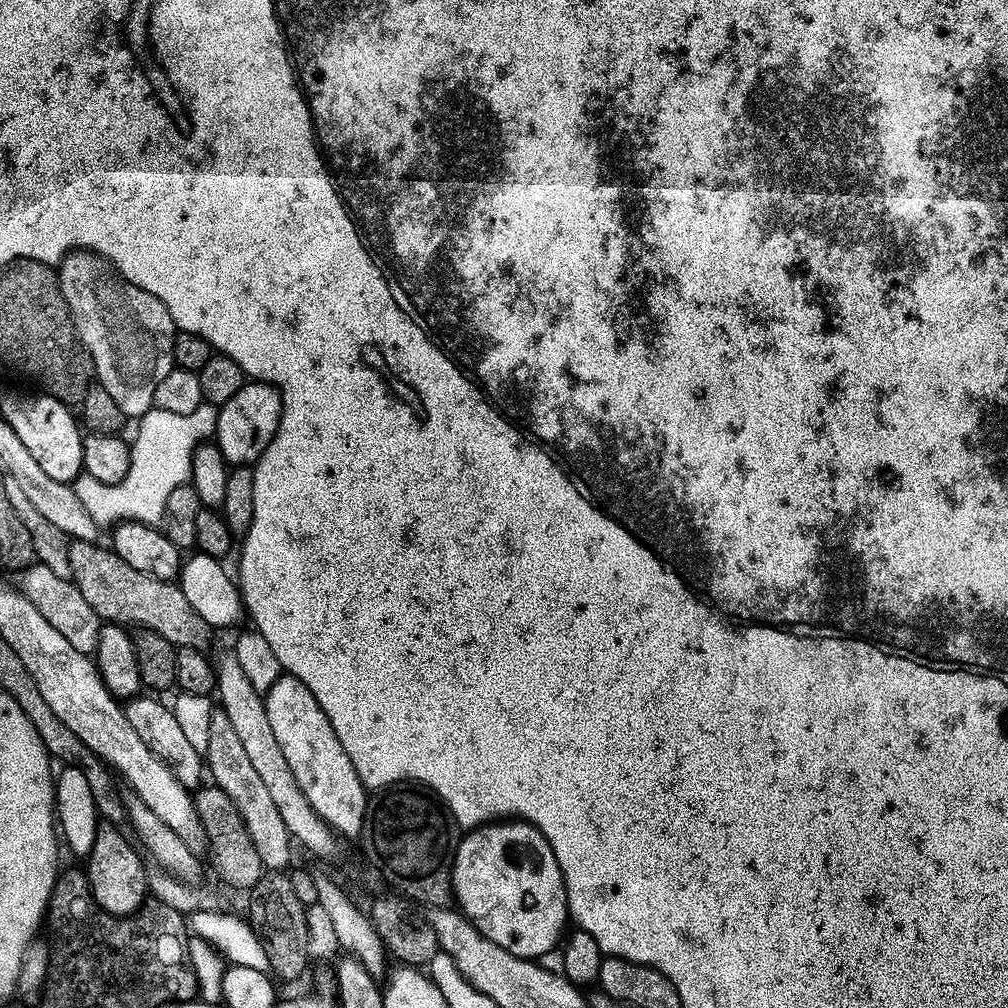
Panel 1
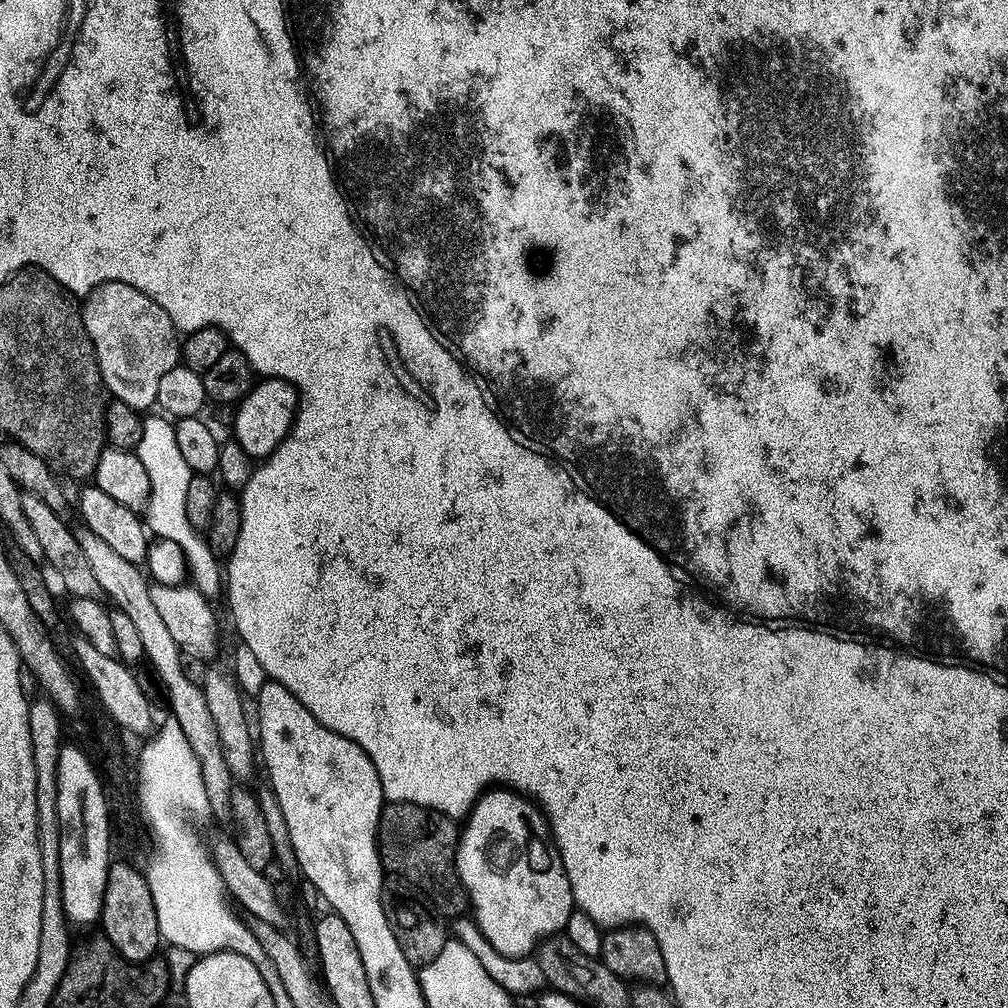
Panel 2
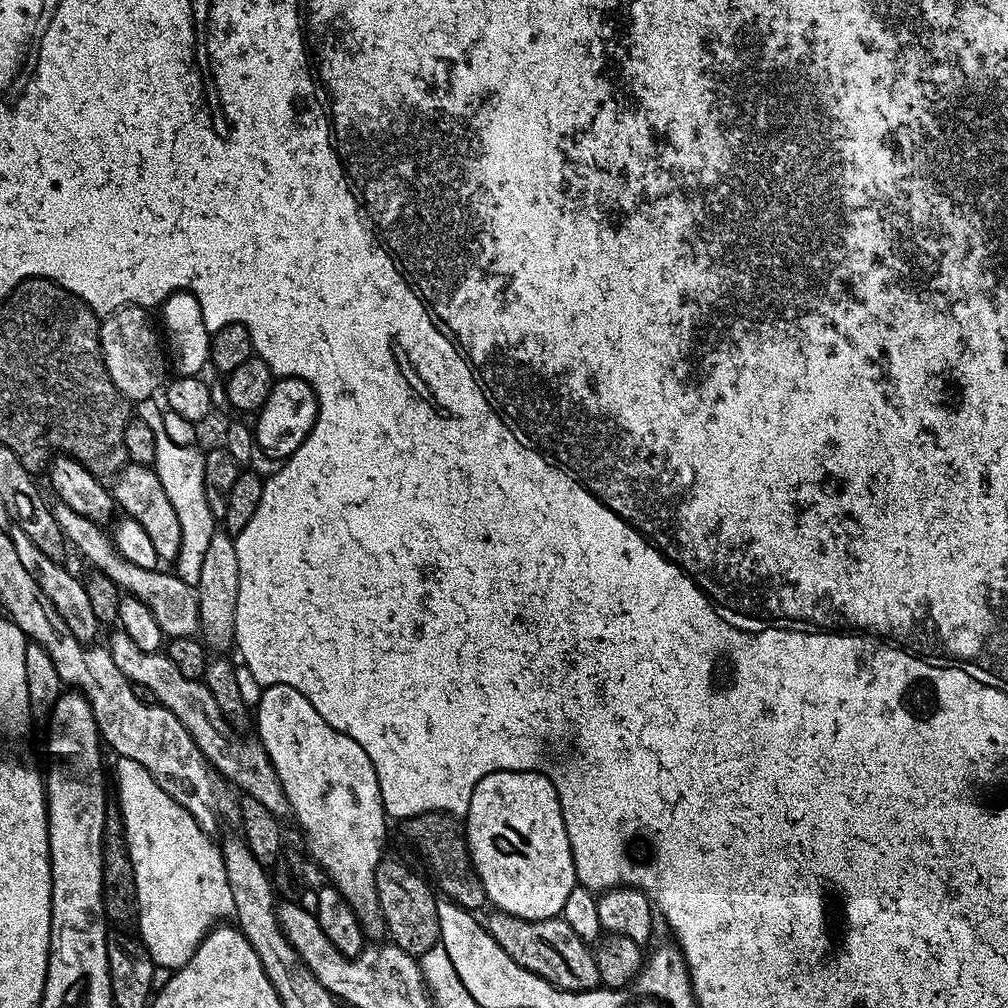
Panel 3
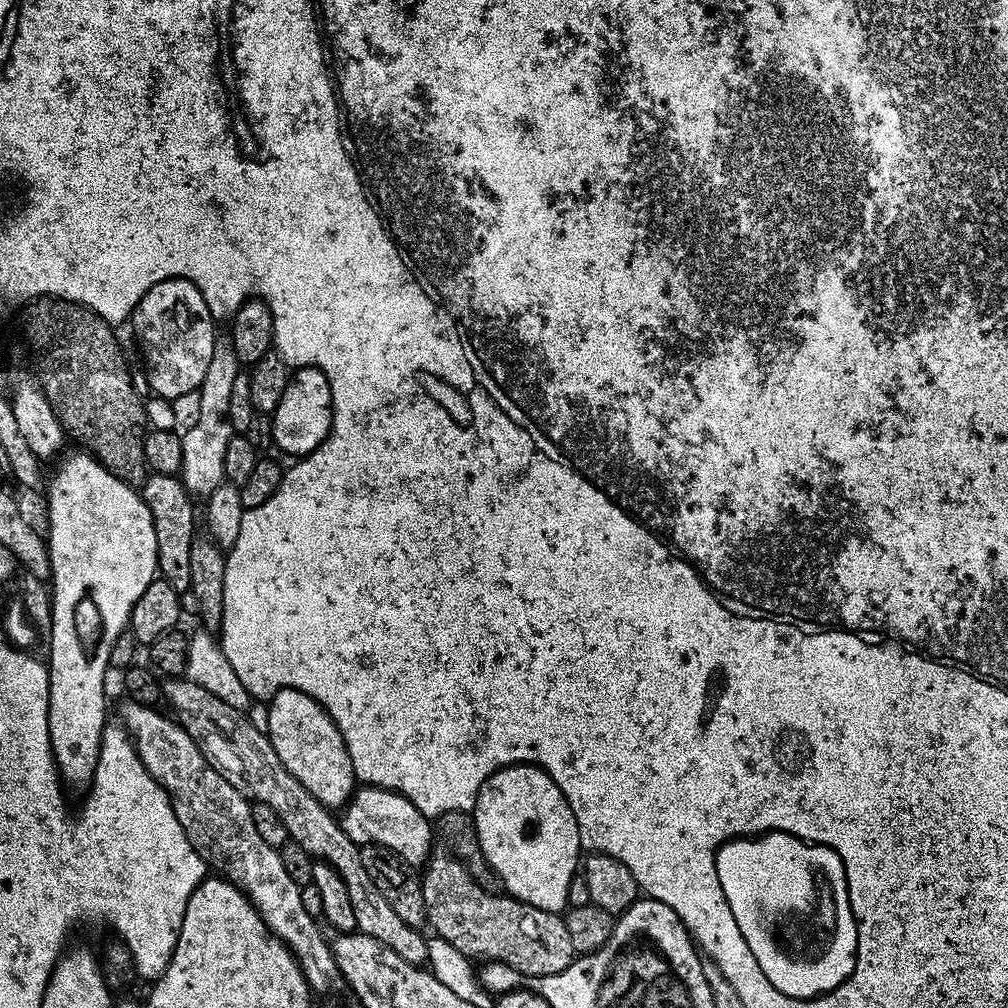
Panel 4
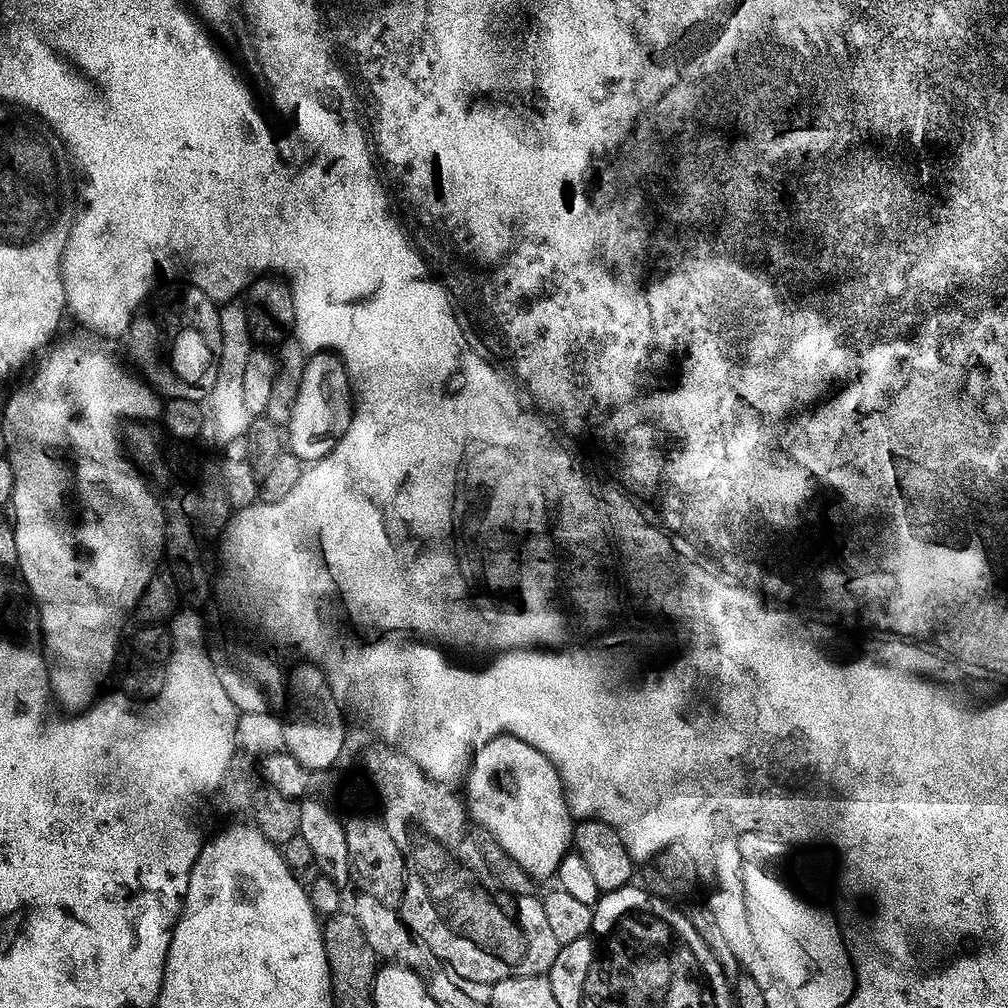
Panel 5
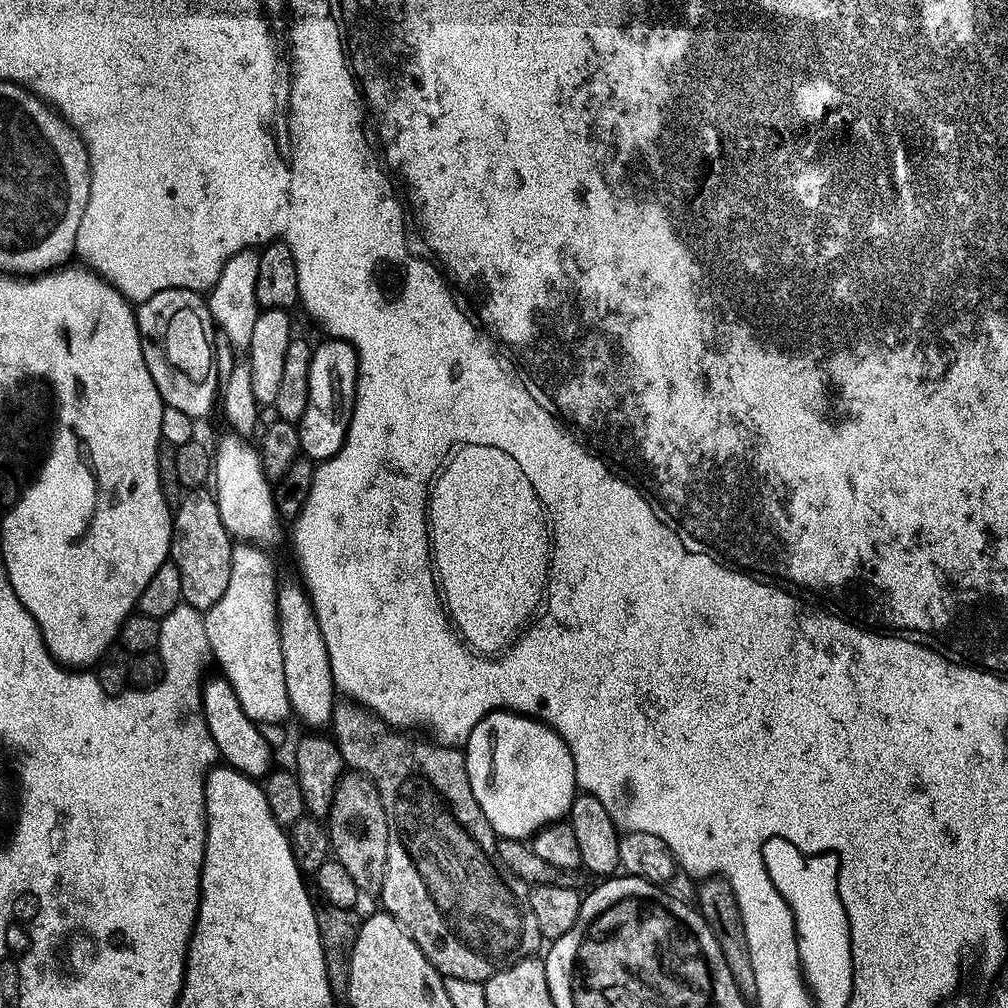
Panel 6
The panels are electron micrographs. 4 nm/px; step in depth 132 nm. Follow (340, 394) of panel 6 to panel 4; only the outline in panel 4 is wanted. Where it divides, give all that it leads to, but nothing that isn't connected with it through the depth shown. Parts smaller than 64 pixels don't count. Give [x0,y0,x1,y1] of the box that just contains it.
[270,368,332,458]

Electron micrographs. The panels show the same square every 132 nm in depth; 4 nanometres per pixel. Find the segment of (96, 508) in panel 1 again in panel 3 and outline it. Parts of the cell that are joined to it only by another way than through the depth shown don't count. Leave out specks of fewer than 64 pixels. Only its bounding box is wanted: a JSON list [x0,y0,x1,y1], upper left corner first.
[139,402,218,585]

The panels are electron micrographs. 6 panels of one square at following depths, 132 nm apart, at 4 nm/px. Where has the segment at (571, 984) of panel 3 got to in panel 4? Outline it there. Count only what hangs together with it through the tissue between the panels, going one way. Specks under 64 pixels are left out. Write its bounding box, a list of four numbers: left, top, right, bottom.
[422,855,578,978]

